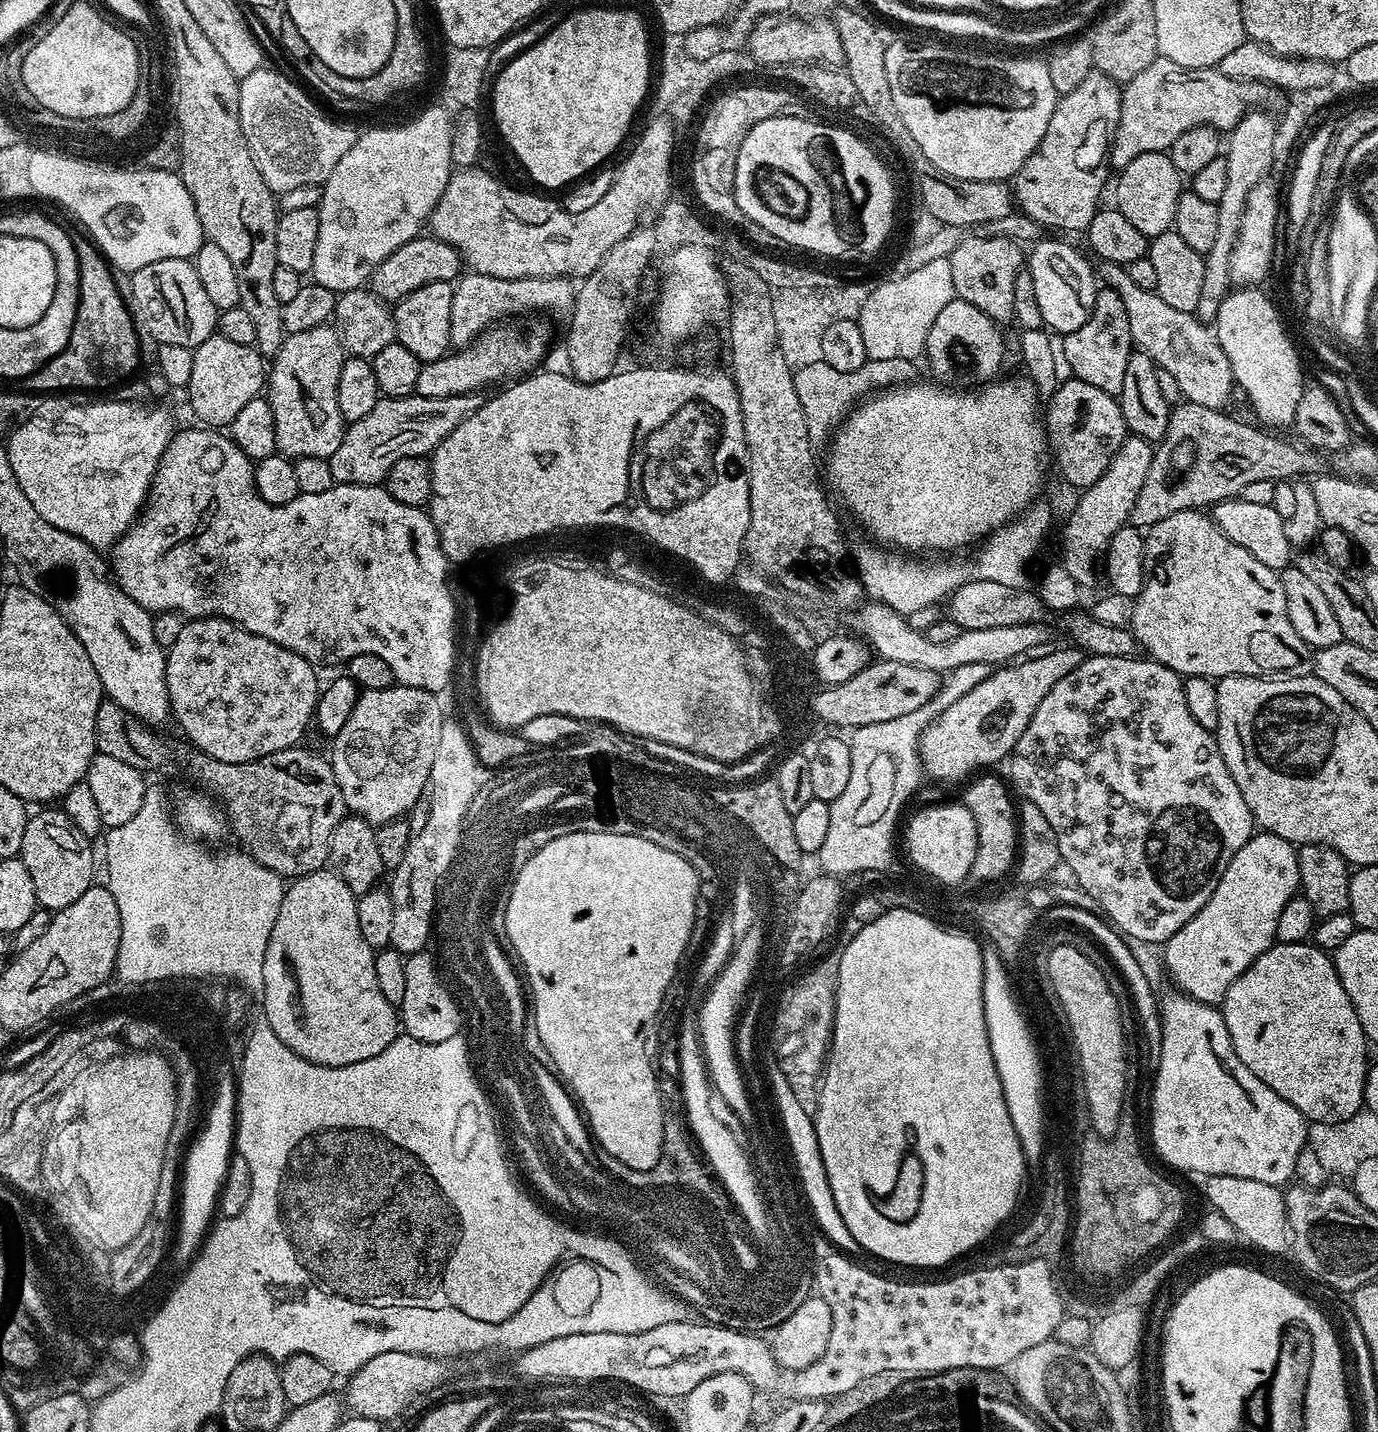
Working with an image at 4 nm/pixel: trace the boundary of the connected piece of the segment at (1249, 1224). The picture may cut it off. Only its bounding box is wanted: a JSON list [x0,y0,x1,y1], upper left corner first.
[1203,1176,1289,1252]

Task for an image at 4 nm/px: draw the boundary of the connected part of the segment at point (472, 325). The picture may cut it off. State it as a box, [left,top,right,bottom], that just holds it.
[450,271,576,346]

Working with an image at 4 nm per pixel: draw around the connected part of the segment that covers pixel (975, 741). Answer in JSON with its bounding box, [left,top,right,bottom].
[920,647,1086,782]

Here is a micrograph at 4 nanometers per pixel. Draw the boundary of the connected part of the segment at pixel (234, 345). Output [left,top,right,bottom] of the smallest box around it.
[186,334,266,430]

